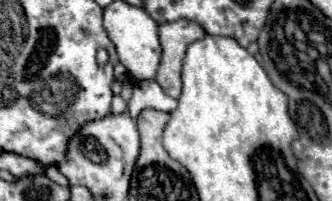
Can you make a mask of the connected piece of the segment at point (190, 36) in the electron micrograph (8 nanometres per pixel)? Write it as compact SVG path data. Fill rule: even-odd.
M176 20L160 26L160 44L162 44L162 60L158 68L158 84L162 90L178 98L182 92L182 62L186 56L186 50L192 42L202 40L206 36L206 30L190 20Z

